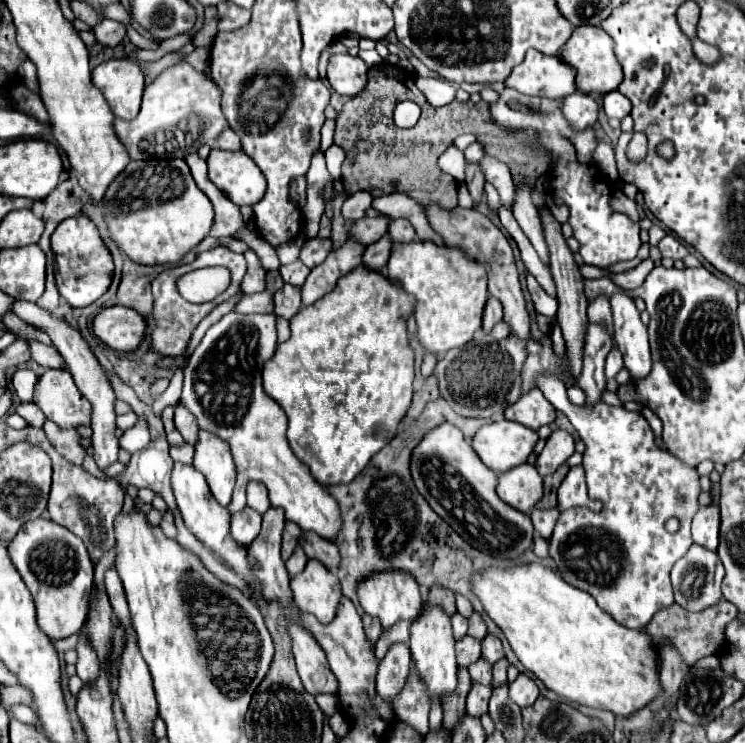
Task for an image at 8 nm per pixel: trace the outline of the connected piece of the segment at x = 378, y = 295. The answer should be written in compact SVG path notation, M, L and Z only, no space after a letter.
M356 267L354 271L350 271L348 275L344 275L334 293L328 293L326 297L322 297L320 301L316 301L310 307L302 307L298 311L298 315L294 315L290 319L290 329L292 335L288 341L280 343L276 347L276 353L270 361L266 361L264 371L262 371L262 385L264 391L284 409L286 417L288 417L288 431L286 437L290 441L290 449L294 451L294 455L304 461L310 467L310 473L314 475L314 479L324 485L340 485L340 483L350 483L370 461L370 457L374 457L374 453L378 453L386 443L392 441L392 437L398 433L398 425L402 421L402 417L406 415L410 401L412 401L412 381L414 381L414 353L408 345L408 331L406 331L406 317L412 313L414 309L414 299L408 297L402 289L398 289L396 285L390 285L390 281L386 277L382 277L376 271L370 271L366 267Z

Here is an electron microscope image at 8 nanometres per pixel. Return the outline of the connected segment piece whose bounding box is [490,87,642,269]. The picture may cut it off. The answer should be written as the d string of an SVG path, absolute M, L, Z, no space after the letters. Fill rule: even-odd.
M504 87L498 93L498 101L490 103L490 115L494 117L494 123L508 129L508 131L518 131L532 127L538 131L538 151L534 151L534 157L540 155L540 149L544 149L548 157L548 169L544 173L548 181L548 189L552 191L554 197L562 199L568 209L570 217L568 223L574 231L574 239L580 243L580 255L586 265L596 265L600 269L606 269L610 263L616 261L626 261L634 259L638 249L640 249L640 227L630 221L628 215L616 213L610 207L610 181L602 175L602 171L594 163L594 149L596 149L596 135L594 129L586 131L574 131L570 123L566 121L562 113L562 101L554 99L542 99L542 97L528 97L518 93L516 89ZM510 101L520 101L528 105L530 109L536 109L538 113L520 113L512 111L508 107Z

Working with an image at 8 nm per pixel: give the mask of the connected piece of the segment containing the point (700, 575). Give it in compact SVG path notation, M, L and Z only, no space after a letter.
M692 545L688 553L674 565L672 569L672 587L674 587L674 601L682 605L682 609L690 609L700 613L702 609L708 609L710 605L716 605L722 601L722 591L720 583L724 577L724 567L722 561L718 559L716 553L702 549L700 545Z

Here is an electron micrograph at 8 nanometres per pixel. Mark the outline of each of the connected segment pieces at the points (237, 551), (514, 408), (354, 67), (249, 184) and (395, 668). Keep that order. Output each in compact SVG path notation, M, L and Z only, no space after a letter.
M174 463L174 469L172 469L172 491L174 491L174 497L176 497L176 503L178 503L178 509L182 513L182 519L186 523L186 527L206 545L214 551L214 555L220 557L220 561L224 565L228 565L232 571L236 571L238 575L246 577L254 591L258 593L258 581L252 577L252 569L246 561L246 549L236 545L230 537L230 515L224 507L220 507L210 489L208 489L208 483L206 479L202 477L202 473L198 473L192 465L182 465L182 463Z
M532 387L528 393L524 393L514 405L506 407L504 411L508 421L522 423L530 429L540 429L542 425L550 425L556 417L556 409L552 403L542 395L538 387Z
M332 55L328 61L328 83L340 95L358 95L366 87L368 65L360 57Z
M212 149L208 155L210 181L236 205L256 205L266 191L266 179L244 151Z
M394 643L388 649L386 657L382 659L376 677L376 691L384 701L392 703L392 699L402 691L410 667L412 667L410 649L404 643Z

